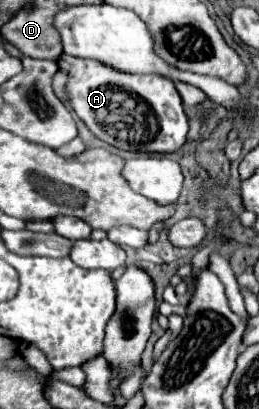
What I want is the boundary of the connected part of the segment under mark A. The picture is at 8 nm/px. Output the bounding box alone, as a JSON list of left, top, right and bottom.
[58,54,188,152]

